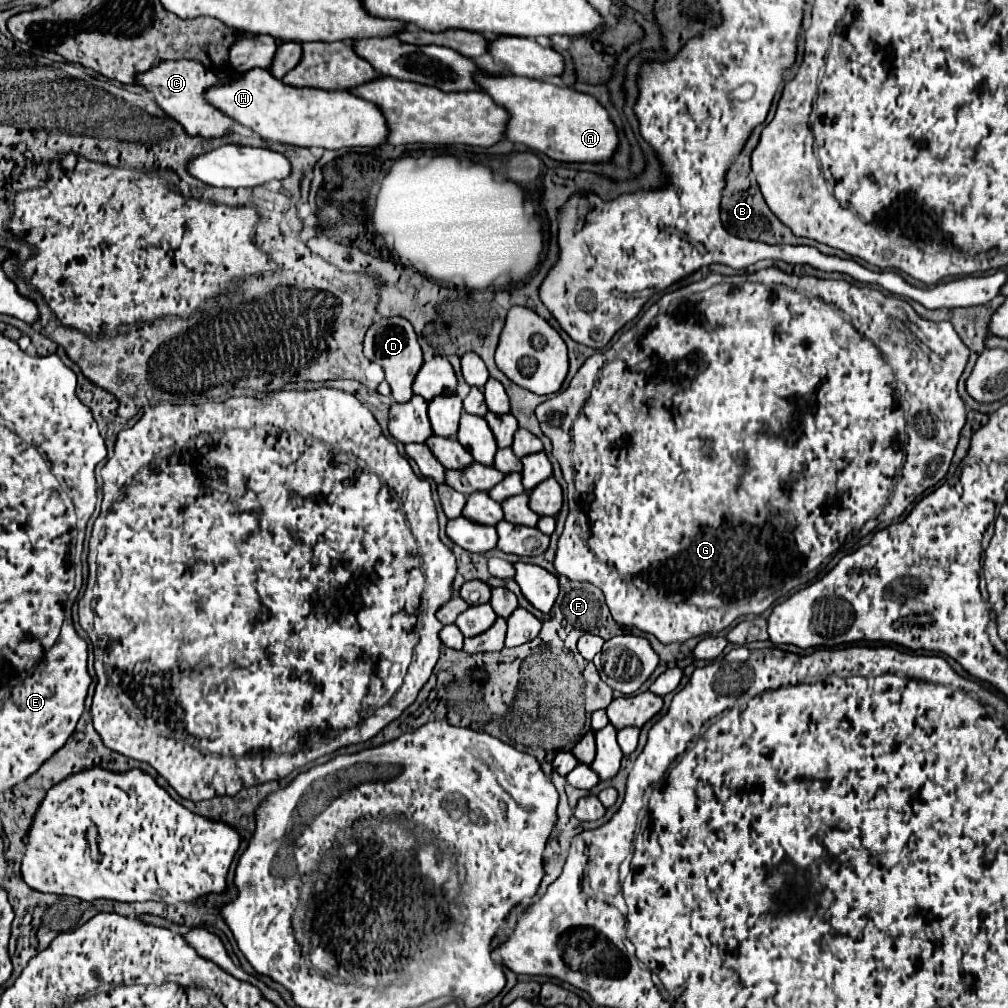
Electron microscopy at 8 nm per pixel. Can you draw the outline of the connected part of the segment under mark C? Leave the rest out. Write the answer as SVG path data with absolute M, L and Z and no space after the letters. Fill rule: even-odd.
M182 59L182 61L162 61L154 69L136 77L136 81L138 81L138 85L142 85L144 89L148 89L154 95L156 103L170 117L174 117L178 123L184 125L188 135L198 135L198 137L210 139L210 137L224 137L226 133L230 133L234 121L204 99L204 93L212 85L220 83L220 79L210 69L206 69L204 65L200 65L196 61L186 61L186 59Z

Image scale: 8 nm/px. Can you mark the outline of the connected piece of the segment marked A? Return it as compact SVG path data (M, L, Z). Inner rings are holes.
M480 75L478 83L498 105L510 111L512 119L508 123L506 139L512 143L524 143L560 163L608 163L618 151L620 137L616 125L592 95L516 75Z

